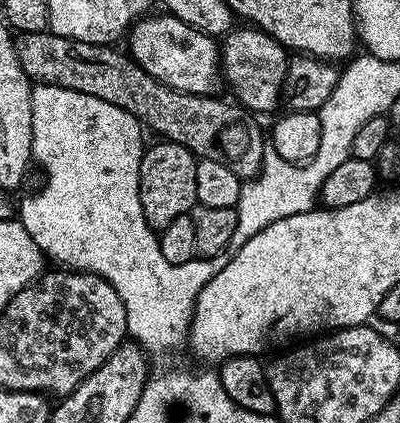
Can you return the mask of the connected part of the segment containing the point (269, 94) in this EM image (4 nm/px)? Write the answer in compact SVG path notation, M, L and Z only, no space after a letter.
M234 27L224 34L220 42L223 77L233 88L232 96L250 113L269 113L283 101L285 76L289 70L290 50L280 45L270 33L256 27Z

